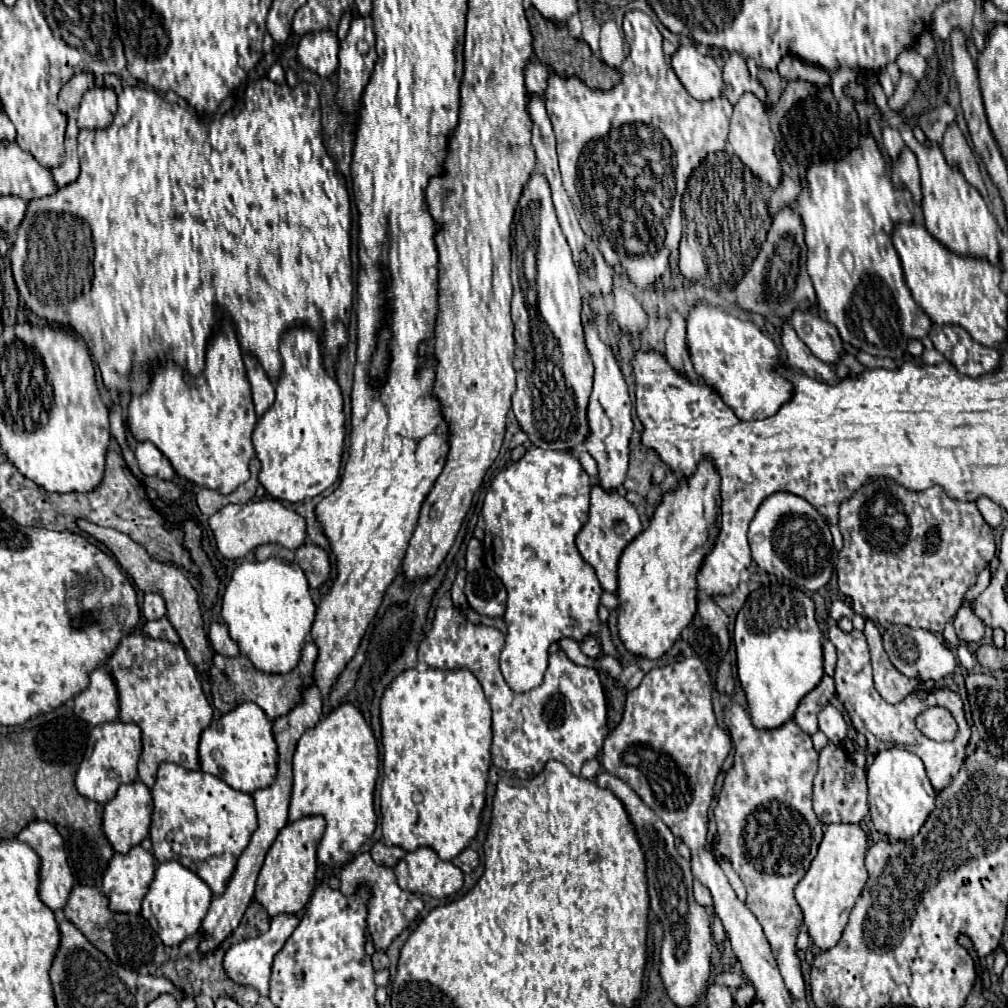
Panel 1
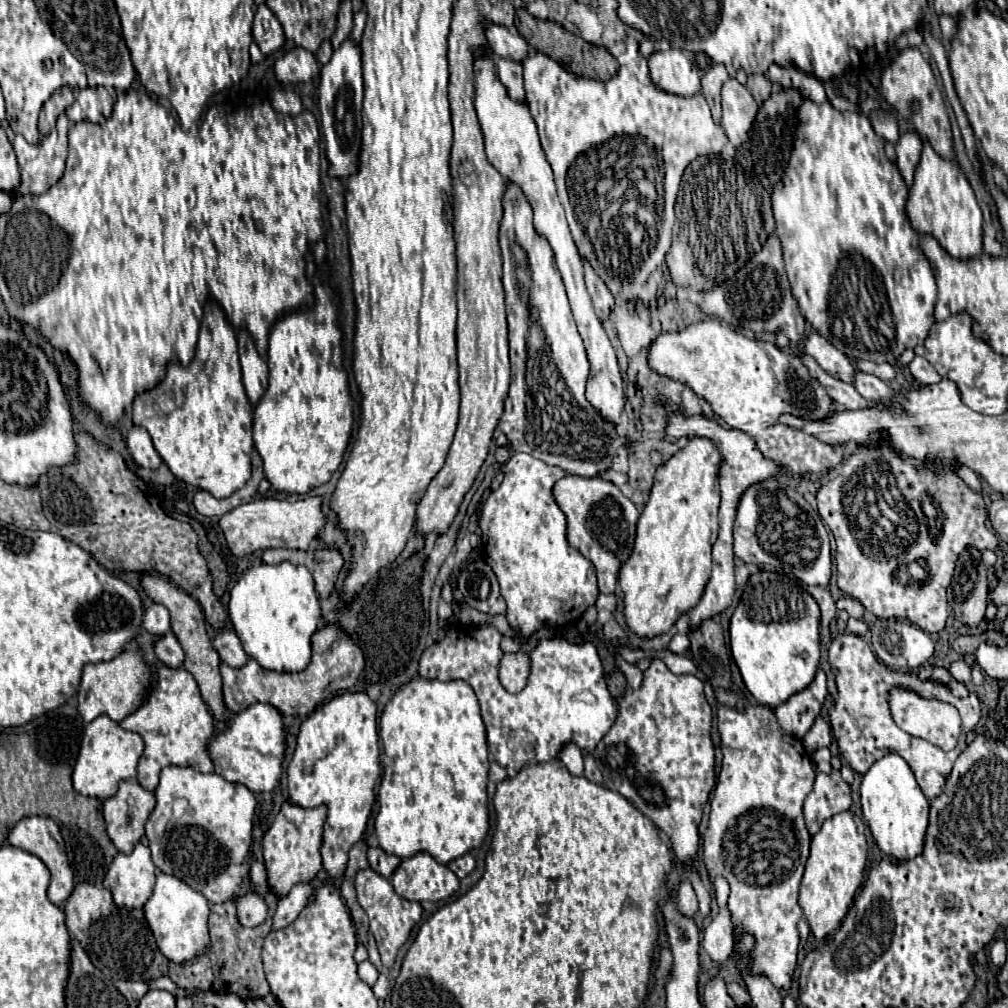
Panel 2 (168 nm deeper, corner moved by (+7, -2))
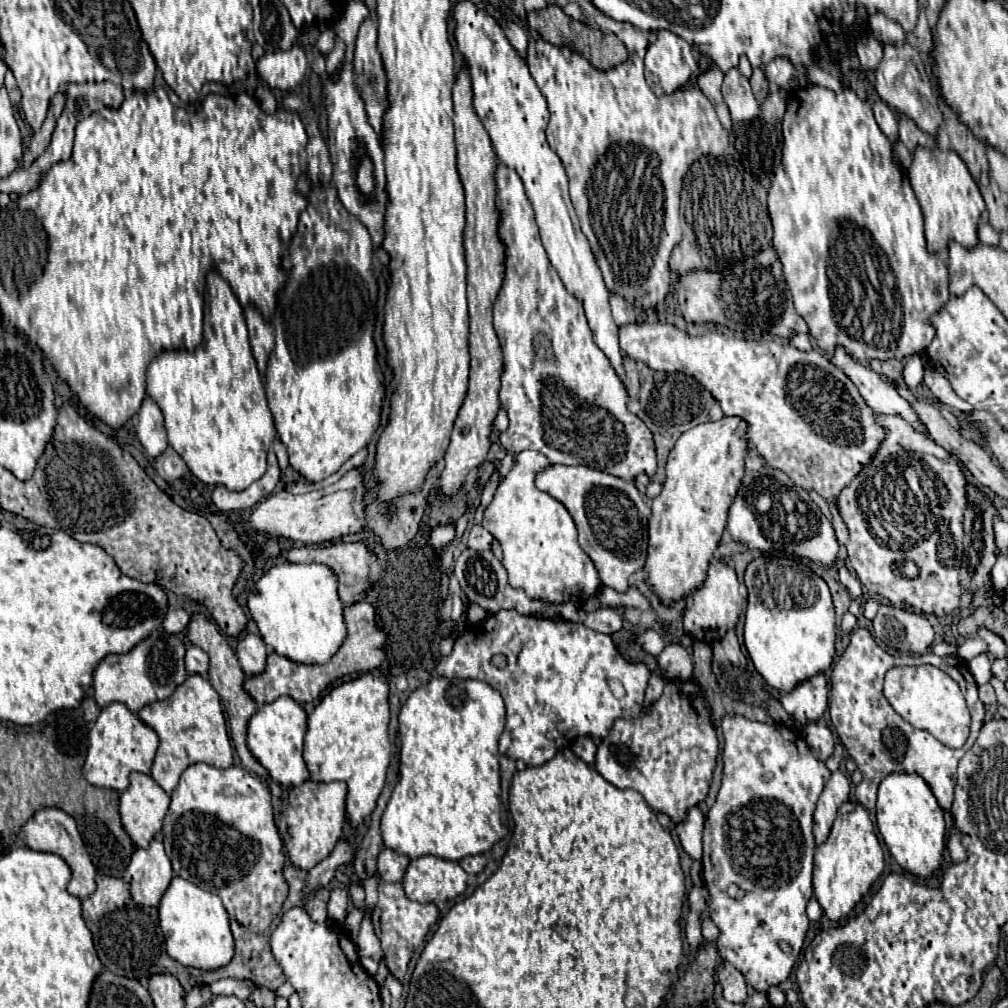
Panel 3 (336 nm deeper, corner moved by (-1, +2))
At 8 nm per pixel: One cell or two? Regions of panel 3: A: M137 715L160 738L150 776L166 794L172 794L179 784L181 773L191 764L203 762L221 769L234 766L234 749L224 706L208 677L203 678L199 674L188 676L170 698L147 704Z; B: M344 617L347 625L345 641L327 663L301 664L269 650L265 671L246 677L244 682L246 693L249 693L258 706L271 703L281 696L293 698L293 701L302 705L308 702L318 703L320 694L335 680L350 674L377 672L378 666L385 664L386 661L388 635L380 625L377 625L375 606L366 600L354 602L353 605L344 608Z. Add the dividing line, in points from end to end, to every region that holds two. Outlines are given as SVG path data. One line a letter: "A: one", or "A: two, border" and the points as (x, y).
A: one
B: one

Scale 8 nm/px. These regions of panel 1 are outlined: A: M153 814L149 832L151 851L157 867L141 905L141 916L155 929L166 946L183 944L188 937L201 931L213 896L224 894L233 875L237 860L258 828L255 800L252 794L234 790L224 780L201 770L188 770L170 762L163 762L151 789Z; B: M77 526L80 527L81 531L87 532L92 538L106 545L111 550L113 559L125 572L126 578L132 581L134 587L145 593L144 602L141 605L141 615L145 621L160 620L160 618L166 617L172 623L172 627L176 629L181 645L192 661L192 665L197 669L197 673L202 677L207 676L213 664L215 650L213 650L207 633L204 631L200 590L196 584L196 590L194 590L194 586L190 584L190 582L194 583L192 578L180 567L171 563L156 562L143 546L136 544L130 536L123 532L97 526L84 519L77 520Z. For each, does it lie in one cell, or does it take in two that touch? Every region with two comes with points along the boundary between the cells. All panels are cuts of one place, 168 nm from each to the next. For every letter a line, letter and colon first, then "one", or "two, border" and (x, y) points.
A: two, border (157, 863), (176, 858), (183, 865), (191, 869), (207, 885), (213, 895)
B: two, border (145, 593), (152, 591), (161, 597), (166, 608), (165, 616)

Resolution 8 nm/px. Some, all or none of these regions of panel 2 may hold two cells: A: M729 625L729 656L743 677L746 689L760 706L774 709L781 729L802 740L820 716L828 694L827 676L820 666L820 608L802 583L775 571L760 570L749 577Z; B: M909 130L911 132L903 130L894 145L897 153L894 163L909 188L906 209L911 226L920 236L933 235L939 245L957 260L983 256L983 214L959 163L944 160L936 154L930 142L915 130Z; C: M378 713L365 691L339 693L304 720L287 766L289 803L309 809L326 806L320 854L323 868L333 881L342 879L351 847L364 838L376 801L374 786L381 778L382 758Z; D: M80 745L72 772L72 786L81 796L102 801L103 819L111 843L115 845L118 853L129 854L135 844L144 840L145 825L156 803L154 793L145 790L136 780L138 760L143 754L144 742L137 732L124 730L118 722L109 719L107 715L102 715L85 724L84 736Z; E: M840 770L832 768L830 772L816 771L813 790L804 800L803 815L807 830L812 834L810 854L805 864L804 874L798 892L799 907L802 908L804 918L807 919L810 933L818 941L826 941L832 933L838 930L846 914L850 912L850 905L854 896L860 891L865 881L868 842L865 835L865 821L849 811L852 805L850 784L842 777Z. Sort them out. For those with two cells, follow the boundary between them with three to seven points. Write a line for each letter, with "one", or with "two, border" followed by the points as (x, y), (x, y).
A: two, border (818, 666), (813, 679), (803, 689), (793, 693), (774, 709)
B: two, border (922, 138), (919, 160), (916, 163), (913, 180), (909, 188)
C: one
D: two, border (135, 779), (124, 779), (117, 786), (116, 792), (102, 801)
E: two, border (848, 811), (835, 813), (812, 835)

